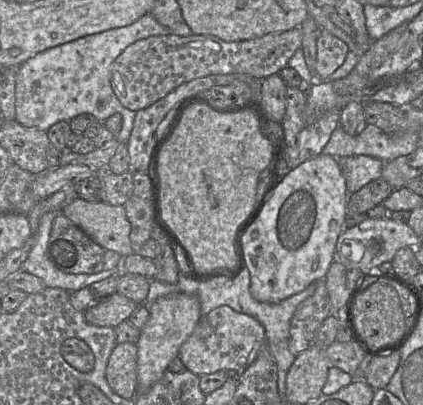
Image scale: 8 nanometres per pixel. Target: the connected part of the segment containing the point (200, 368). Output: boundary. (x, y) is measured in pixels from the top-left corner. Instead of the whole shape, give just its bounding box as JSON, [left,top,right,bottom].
[179,306,265,376]

